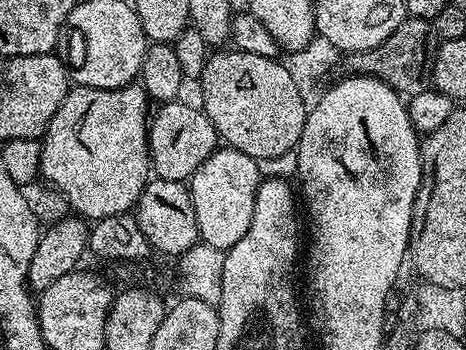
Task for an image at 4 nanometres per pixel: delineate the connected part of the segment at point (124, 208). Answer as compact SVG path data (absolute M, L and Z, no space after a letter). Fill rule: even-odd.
M129 85L119 87L118 89L94 89L93 87L73 86L69 90L68 95L62 101L62 105L58 109L58 113L54 113L54 117L50 121L50 125L44 130L42 136L42 157L40 158L40 175L45 184L51 185L64 195L66 201L69 202L71 210L77 216L83 217L88 221L95 221L102 217L114 217L114 213L129 213L135 208L136 203L140 199L140 195L144 192L144 187L150 182L150 160L148 157L148 129L150 126L150 100L143 86Z

